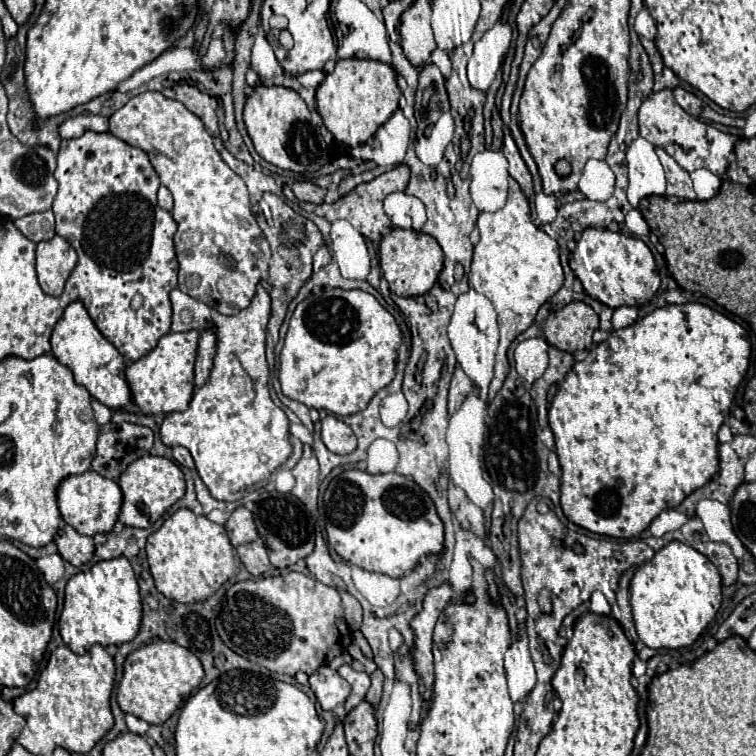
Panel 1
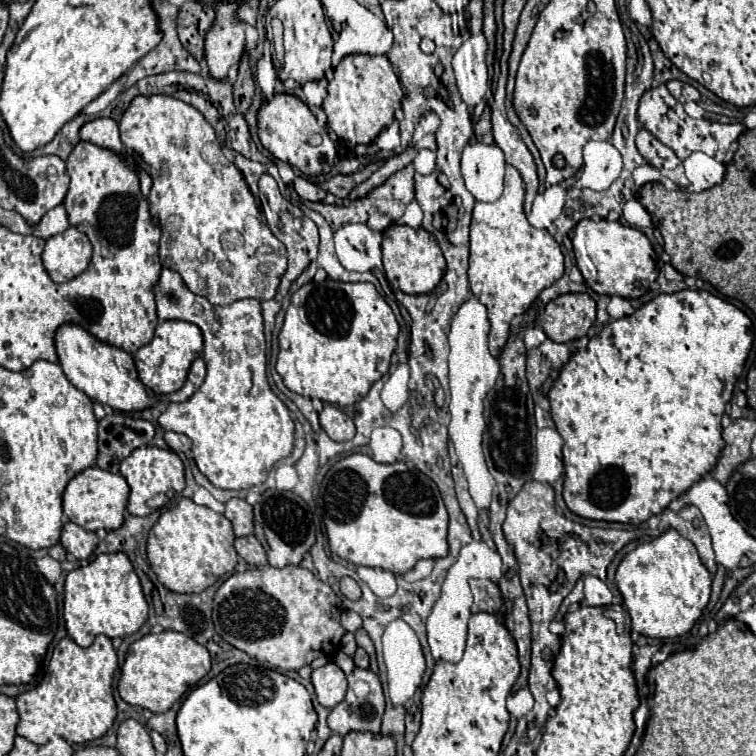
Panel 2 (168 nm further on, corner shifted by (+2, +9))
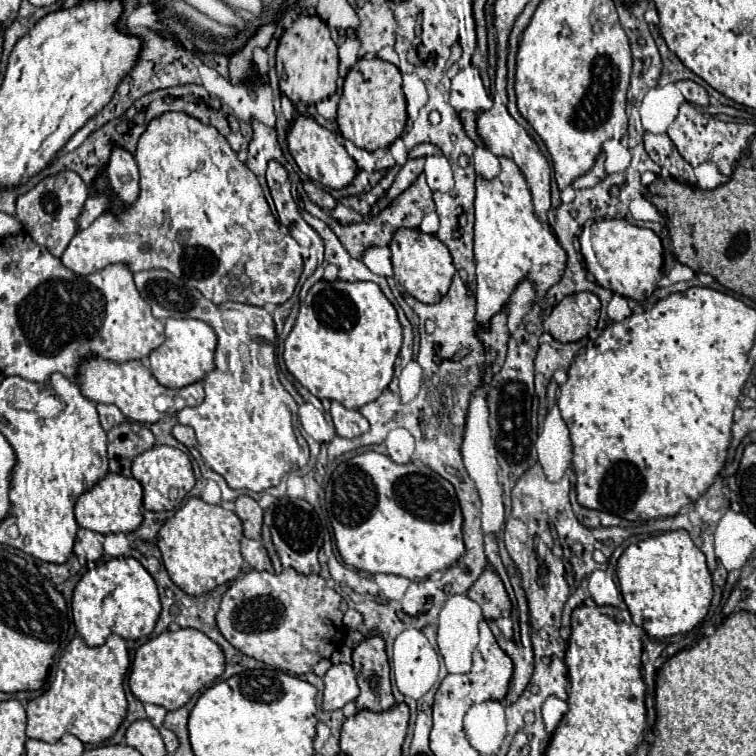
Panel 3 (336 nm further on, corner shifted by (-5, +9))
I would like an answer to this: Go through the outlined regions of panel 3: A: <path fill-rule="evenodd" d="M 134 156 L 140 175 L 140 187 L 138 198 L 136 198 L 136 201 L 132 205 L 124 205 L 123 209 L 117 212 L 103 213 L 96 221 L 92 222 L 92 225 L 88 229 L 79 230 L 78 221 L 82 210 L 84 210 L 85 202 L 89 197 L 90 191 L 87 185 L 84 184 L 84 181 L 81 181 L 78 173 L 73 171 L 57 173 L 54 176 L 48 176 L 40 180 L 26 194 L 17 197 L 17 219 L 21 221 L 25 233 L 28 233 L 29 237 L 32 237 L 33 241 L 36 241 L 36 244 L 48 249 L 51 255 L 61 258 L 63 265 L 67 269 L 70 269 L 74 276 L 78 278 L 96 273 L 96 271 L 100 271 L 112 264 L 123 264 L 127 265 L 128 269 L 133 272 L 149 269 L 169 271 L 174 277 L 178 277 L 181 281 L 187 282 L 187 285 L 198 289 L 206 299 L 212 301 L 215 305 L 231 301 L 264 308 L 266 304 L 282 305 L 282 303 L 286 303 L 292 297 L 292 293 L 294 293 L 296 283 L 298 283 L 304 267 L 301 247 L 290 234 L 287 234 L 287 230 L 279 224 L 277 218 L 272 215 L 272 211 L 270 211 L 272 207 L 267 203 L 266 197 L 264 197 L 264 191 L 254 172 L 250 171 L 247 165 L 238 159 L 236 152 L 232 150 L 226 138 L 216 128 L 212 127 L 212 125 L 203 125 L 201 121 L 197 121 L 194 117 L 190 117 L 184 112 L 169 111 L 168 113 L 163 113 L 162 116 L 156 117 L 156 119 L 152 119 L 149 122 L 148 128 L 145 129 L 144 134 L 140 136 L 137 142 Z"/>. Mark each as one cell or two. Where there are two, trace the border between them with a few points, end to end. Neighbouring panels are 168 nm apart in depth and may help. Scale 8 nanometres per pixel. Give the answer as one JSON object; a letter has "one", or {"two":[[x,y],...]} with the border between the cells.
{"A":{"two":[[79,230],[63,250],[61,258]]}}

